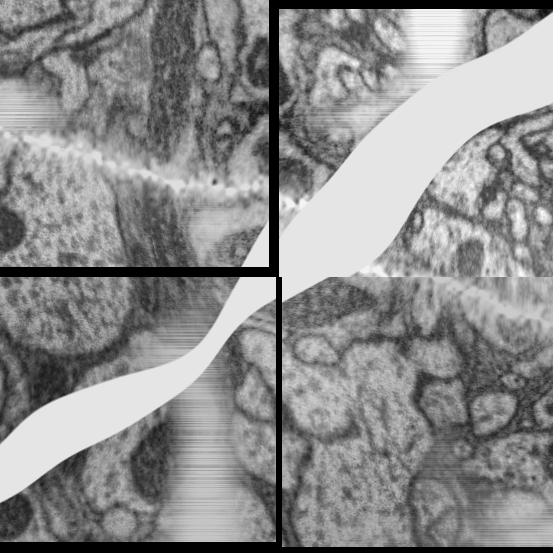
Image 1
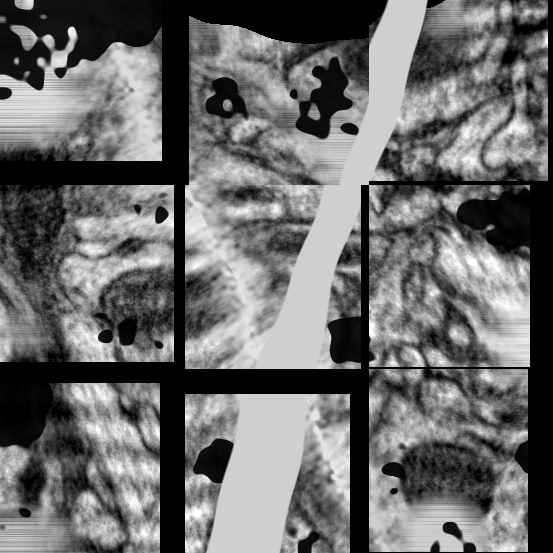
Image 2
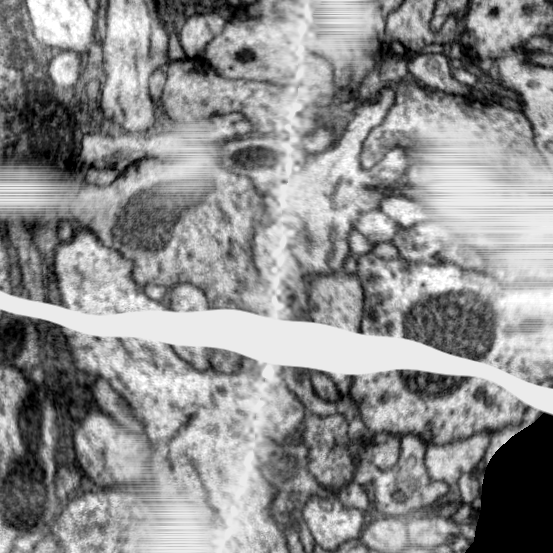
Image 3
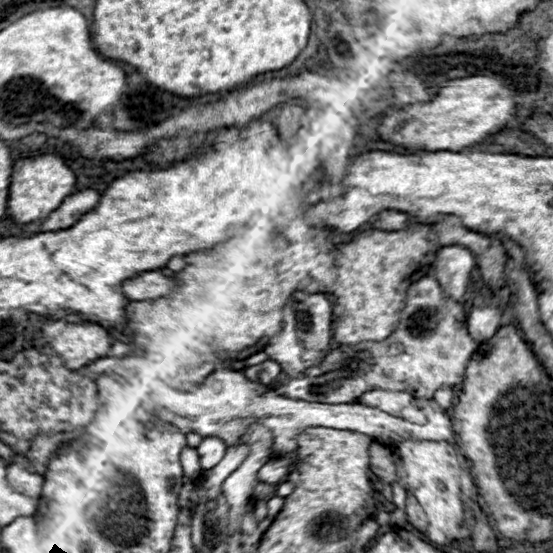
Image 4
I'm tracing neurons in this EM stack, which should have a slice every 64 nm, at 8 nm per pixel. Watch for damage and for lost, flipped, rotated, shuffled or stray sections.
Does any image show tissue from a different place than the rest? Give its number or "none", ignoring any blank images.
none

